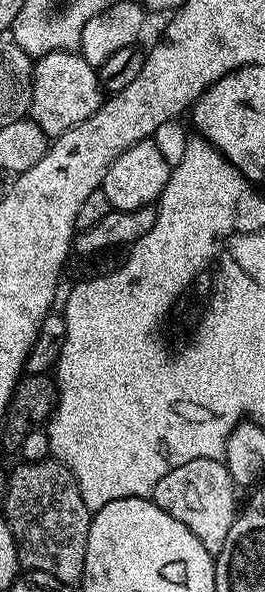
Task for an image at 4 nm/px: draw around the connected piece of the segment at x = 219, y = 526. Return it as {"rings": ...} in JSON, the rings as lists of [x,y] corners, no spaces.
{"rings":[[[192,459],[192,463],[180,463],[160,483],[156,483],[152,500],[159,505],[172,519],[180,519],[200,543],[212,555],[216,555],[224,547],[224,539],[228,539],[228,531],[232,531],[232,523],[240,512],[239,490],[225,464],[219,459]]]}

